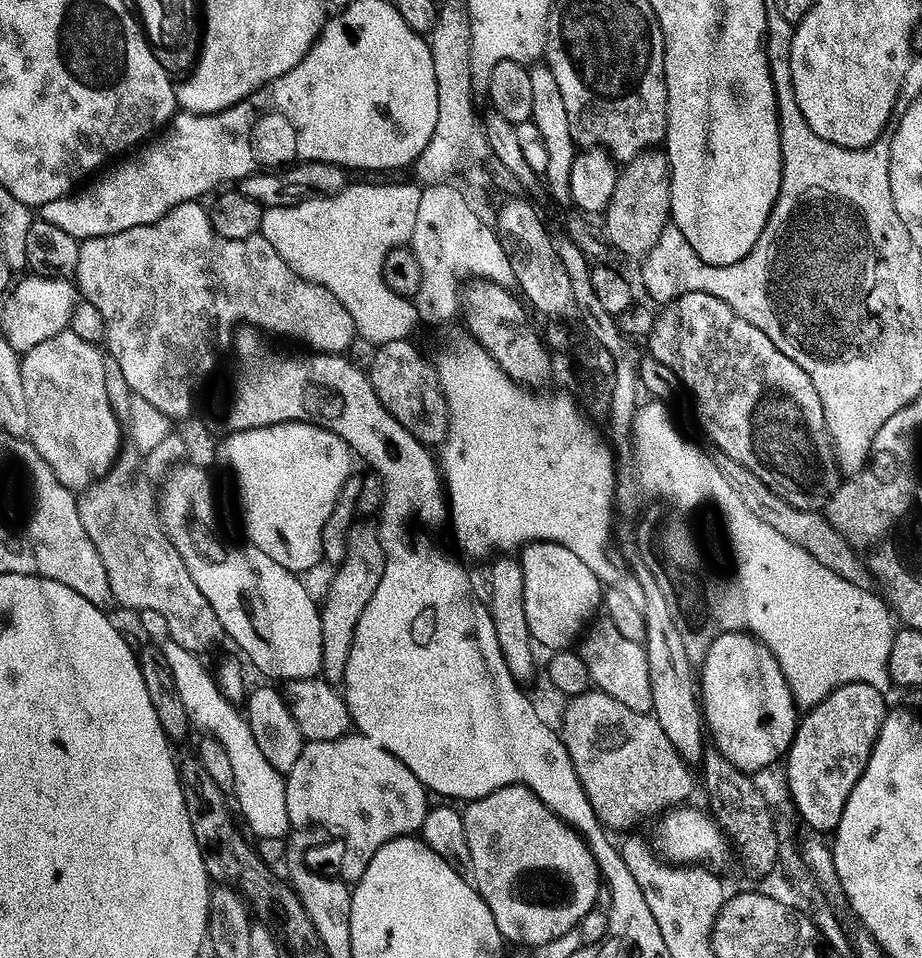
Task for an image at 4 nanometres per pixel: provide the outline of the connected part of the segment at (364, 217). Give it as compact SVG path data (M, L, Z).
M416 182L412 184L352 184L349 183L338 194L333 196L312 196L309 200L303 200L297 204L290 206L274 206L273 208L264 209L262 214L262 226L259 235L266 238L266 242L270 242L270 246L274 246L274 250L278 250L278 254L282 254L282 258L286 258L286 266L294 269L299 276L306 278L310 282L314 282L318 286L326 286L326 290L330 290L330 294L334 294L334 298L338 298L338 302L342 302L342 306L346 306L346 311L350 313L350 318L354 318L356 323L356 335L366 338L374 345L389 344L395 340L409 339L413 334L412 331L418 326L416 308L411 299L394 294L394 290L390 290L390 286L386 286L386 282L382 278L382 262L386 262L386 254L390 254L390 250L405 247L409 243L411 234L414 231L414 221L417 217L418 200L421 191L421 185Z

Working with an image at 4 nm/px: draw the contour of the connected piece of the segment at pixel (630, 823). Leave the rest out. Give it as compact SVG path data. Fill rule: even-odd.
M589 690L571 697L559 733L594 814L613 833L634 827L643 816L683 805L692 792L693 769L674 750L656 717L630 710L610 694Z

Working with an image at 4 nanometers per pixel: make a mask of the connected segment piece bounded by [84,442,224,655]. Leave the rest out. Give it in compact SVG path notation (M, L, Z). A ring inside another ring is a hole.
M125 443L121 447L121 452L116 458L114 467L111 468L103 479L97 481L95 486L87 493L87 496L89 495L88 500L85 499L84 502L86 507L85 524L87 526L87 532L90 534L91 541L94 542L95 549L98 550L99 558L102 559L102 566L106 569L106 578L109 579L113 601L117 605L120 604L126 608L132 608L131 611L134 612L146 608L157 611L164 616L168 632L167 637L172 640L176 646L181 646L182 649L196 655L205 654L204 652L216 645L219 639L223 639L223 628L218 621L217 615L214 613L214 608L210 606L206 598L203 597L202 592L198 590L198 586L195 585L194 578L190 576L190 572L186 567L186 562L182 560L182 556L178 553L177 547L174 546L174 542L168 534L168 527L166 527L164 523L160 494L157 485L155 488L153 481L155 481L155 479L151 476L151 473L145 470L144 458L141 452L138 451L133 443Z

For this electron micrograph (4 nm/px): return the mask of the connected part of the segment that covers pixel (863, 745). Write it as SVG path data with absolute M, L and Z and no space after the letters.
M866 682L843 684L842 686L838 686L830 694L826 694L826 698L822 698L822 702L818 702L817 704L815 704L815 706L813 706L813 708L807 709L807 711L805 711L803 715L799 717L796 726L796 733L794 734L794 738L792 739L792 745L789 746L786 753L786 761L788 760L788 765L786 765L784 768L785 774L788 775L788 791L786 792L791 799L793 807L795 808L795 815L797 817L801 816L801 818L804 819L810 827L812 827L811 831L813 833L835 833L838 822L842 818L842 810L846 806L846 802L850 798L850 794L854 790L854 786L858 782L858 778L862 778L862 774L866 770L866 762L870 758L872 747L874 746L874 742L878 738L878 730L882 730L882 722L884 721L884 714L886 711L886 705L884 705L884 695L885 693L881 691L881 689L870 686Z

